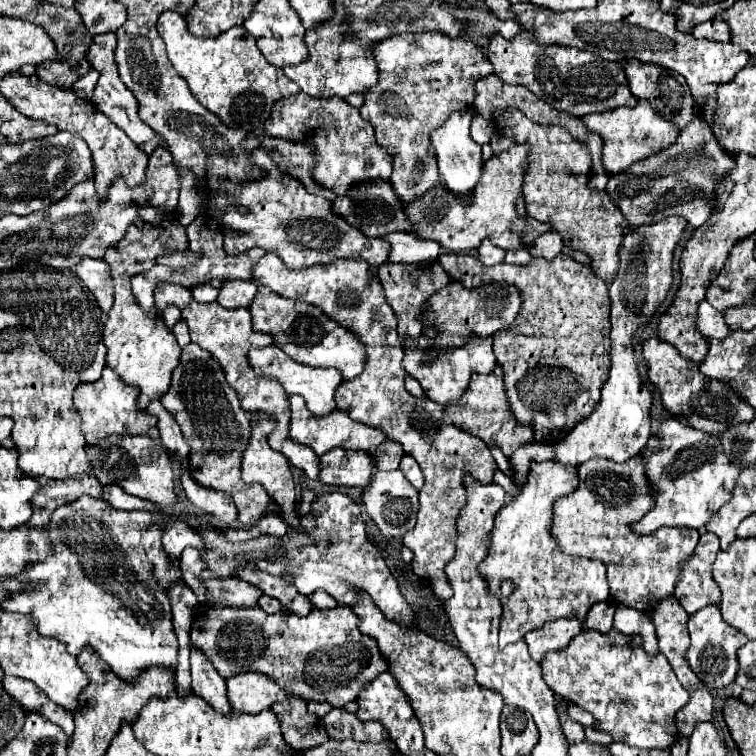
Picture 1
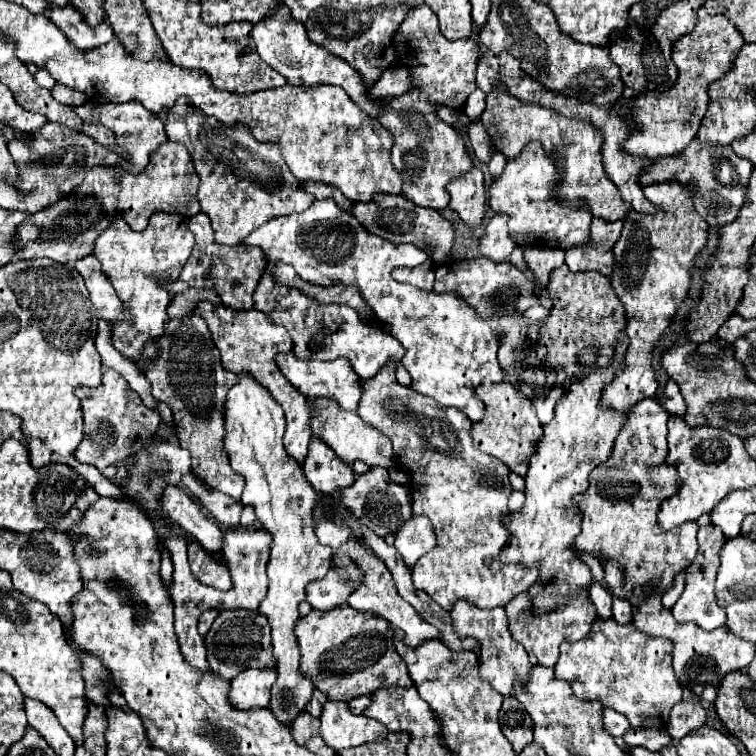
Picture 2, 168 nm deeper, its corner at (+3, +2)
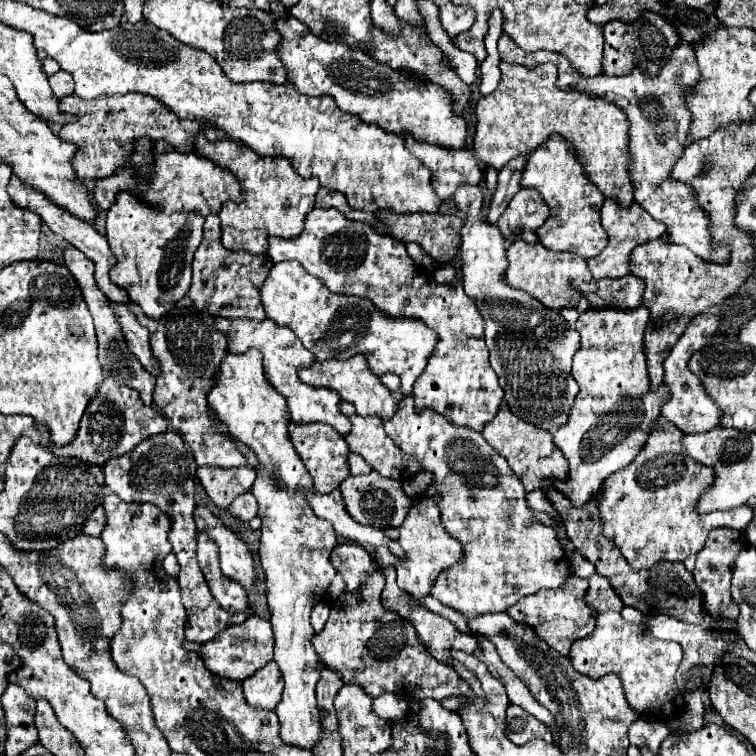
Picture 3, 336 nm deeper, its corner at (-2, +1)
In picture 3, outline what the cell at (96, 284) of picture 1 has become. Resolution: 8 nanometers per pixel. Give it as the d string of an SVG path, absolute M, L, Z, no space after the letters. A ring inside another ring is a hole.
M112 304L114 308L114 314L116 314L116 320L118 324L122 326L122 332L126 336L126 342L128 342L128 348L130 352L142 362L144 370L152 376L158 376L160 374L160 366L156 364L154 356L152 356L152 348L150 348L150 332L146 328L142 328L136 320L136 316L124 306L124 304Z

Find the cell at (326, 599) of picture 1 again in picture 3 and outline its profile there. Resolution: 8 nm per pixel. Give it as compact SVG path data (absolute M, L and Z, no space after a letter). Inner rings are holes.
M352 542L338 544L332 550L330 562L344 576L348 592L358 590L362 580L376 570L376 564L372 562L370 554L360 544L352 544Z

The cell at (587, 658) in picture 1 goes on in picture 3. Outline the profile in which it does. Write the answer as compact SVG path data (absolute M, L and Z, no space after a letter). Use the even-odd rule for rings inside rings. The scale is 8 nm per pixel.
M602 612L602 614L598 614L596 616L596 630L586 638L576 640L572 644L572 650L570 650L570 662L572 662L574 670L578 670L580 674L588 674L590 678L600 678L600 676L610 674L610 672L618 674L622 678L624 692L626 692L626 698L628 698L628 704L632 706L632 710L636 714L640 714L640 716L650 716L650 718L656 718L660 722L676 718L676 716L680 716L684 712L684 700L682 700L680 690L676 688L676 680L674 680L674 674L678 670L680 660L682 660L680 644L664 642L664 640L654 638L648 632L646 624L626 622L618 612Z

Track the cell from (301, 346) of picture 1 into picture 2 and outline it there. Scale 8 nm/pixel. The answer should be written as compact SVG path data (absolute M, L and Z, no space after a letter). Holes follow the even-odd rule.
M269 271L263 273L255 293L253 293L255 309L263 311L275 325L281 325L289 331L293 341L293 355L299 359L317 359L317 361L333 361L345 357L355 373L363 379L373 377L387 361L401 361L403 347L391 337L387 331L379 329L379 325L371 327L357 315L355 309L337 303L319 303L299 289L283 287L273 283Z

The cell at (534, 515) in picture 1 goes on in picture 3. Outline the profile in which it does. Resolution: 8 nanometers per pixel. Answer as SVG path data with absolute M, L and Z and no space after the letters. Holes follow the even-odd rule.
M646 304L632 310L588 306L580 314L576 330L582 336L582 344L572 364L572 376L580 392L568 424L560 426L554 434L554 444L570 464L568 482L556 480L554 486L566 494L574 506L586 504L608 476L626 468L638 456L648 440L652 424L660 418L660 408L666 404L670 392L666 384L660 384L656 392L652 392L648 384L644 332L650 326L658 328L674 318L674 312L666 312L662 320L652 322Z

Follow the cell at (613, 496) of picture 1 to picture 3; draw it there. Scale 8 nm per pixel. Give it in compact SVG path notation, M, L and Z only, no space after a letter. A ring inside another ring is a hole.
M654 428L636 460L604 482L604 498L598 504L604 536L616 542L634 570L650 568L660 558L684 560L688 554L696 554L704 548L712 528L736 528L744 532L752 520L752 508L748 506L714 516L700 516L696 512L700 496L712 486L714 472L684 452L680 434L678 428L674 428L674 432Z

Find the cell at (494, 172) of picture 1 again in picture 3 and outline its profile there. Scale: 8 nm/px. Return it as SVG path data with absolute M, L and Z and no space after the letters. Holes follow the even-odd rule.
M552 134L552 140L528 154L528 164L520 184L522 188L536 188L550 208L550 218L540 228L540 242L548 250L572 252L588 260L606 248L608 234L600 224L604 194L588 180L576 150L560 134Z

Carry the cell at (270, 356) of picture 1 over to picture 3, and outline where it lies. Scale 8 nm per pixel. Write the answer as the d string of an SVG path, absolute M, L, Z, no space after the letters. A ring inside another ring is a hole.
M356 354L348 360L326 360L326 362L316 362L312 368L306 368L306 370L300 370L300 380L310 384L310 386L324 386L324 388L330 388L334 392L338 392L342 396L342 400L354 404L354 408L358 410L360 416L380 416L380 418L392 418L396 414L396 404L400 402L400 398L396 400L394 394L380 382L380 378L376 378L376 374L368 368L368 362L364 360L364 356Z

